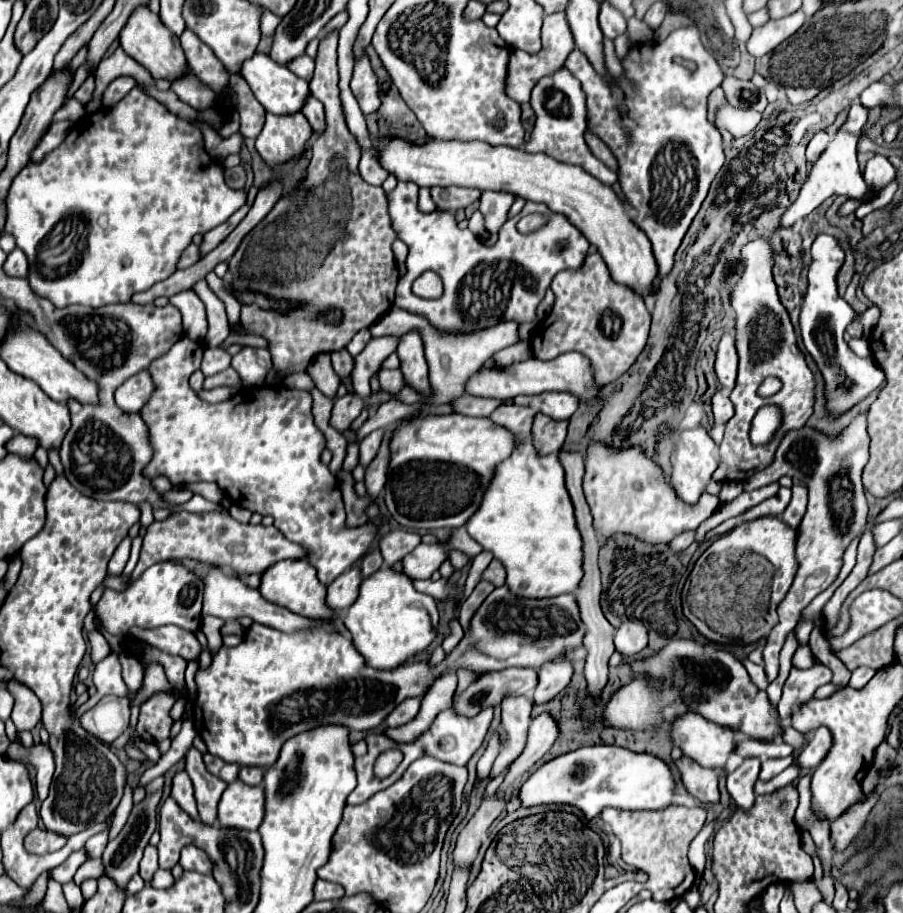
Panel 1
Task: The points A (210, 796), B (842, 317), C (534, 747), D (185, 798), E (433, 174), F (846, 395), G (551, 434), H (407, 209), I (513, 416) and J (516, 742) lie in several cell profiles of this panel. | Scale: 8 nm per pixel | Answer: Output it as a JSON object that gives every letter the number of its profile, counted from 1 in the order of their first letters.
{"A":1,"B":2,"C":3,"D":4,"E":5,"F":2,"G":6,"H":7,"I":8,"J":9}

